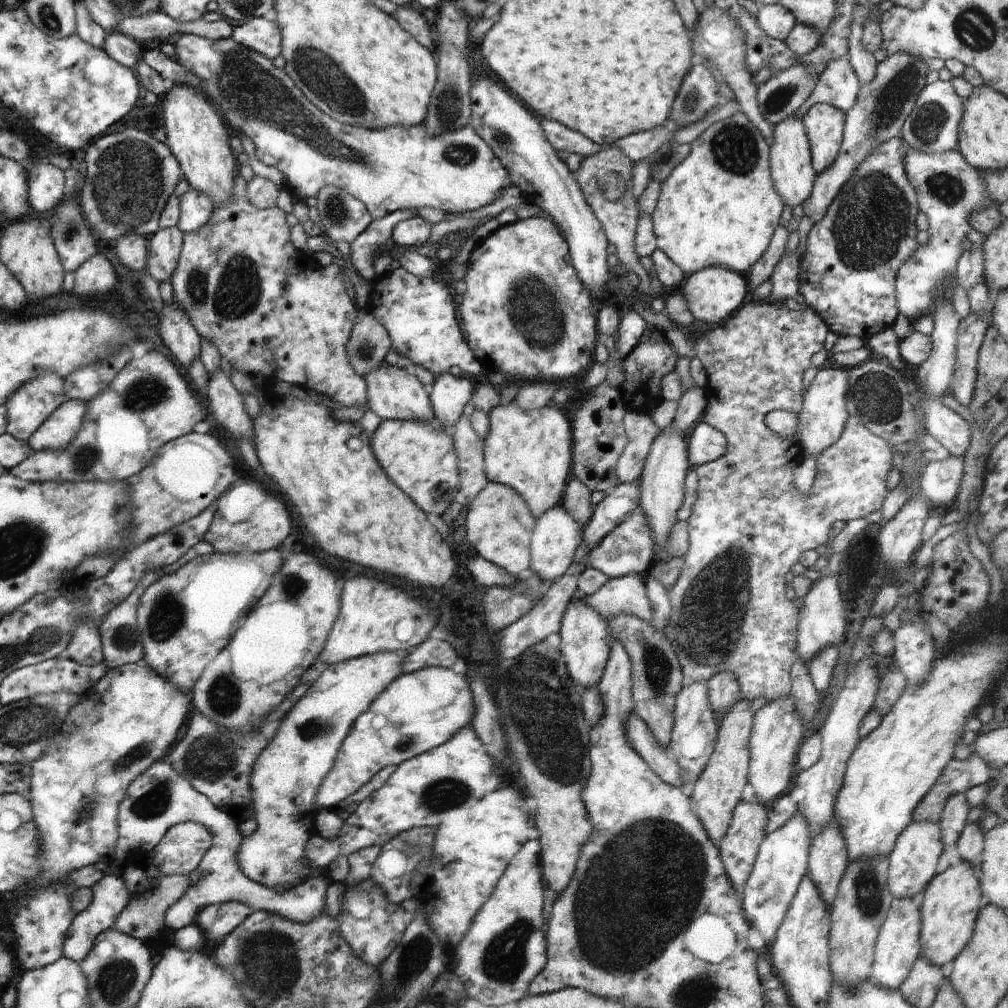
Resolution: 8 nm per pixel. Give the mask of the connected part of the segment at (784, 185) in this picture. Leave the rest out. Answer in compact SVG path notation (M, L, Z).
M790 114L786 120L782 120L780 124L774 125L774 132L770 140L770 176L774 182L774 188L784 204L788 208L793 208L802 204L804 200L810 196L814 181L816 180L816 172L812 168L812 156L810 154L810 142L804 128L803 118L797 117L796 114Z

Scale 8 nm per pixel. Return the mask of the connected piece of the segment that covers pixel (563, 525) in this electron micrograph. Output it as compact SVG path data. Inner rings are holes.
M560 504L547 510L535 522L534 532L530 539L530 573L536 572L542 580L555 581L567 570L574 553L578 550L578 544L582 544L582 532L584 526L576 520Z

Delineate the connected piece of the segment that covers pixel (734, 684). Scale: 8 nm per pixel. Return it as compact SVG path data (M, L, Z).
M716 672L707 680L707 688L713 712L726 713L741 698L740 684L732 672Z

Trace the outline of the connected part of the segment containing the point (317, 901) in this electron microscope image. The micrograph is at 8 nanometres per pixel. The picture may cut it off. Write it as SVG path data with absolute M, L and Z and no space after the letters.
M166 759L157 761L149 770L143 772L129 786L129 792L121 803L119 814L120 838L117 843L117 860L133 861L136 853L149 854L164 838L168 828L175 824L194 821L210 830L212 846L206 851L200 864L188 875L190 886L180 896L176 904L166 911L165 924L174 932L197 920L197 913L212 904L224 902L242 902L250 908L274 912L286 920L300 924L310 922L325 908L326 892L332 881L321 874L318 878L306 879L298 886L290 887L286 892L274 892L242 874L236 855L242 844L237 821L224 811L216 808L209 798L190 786L190 780L181 776L170 766Z

